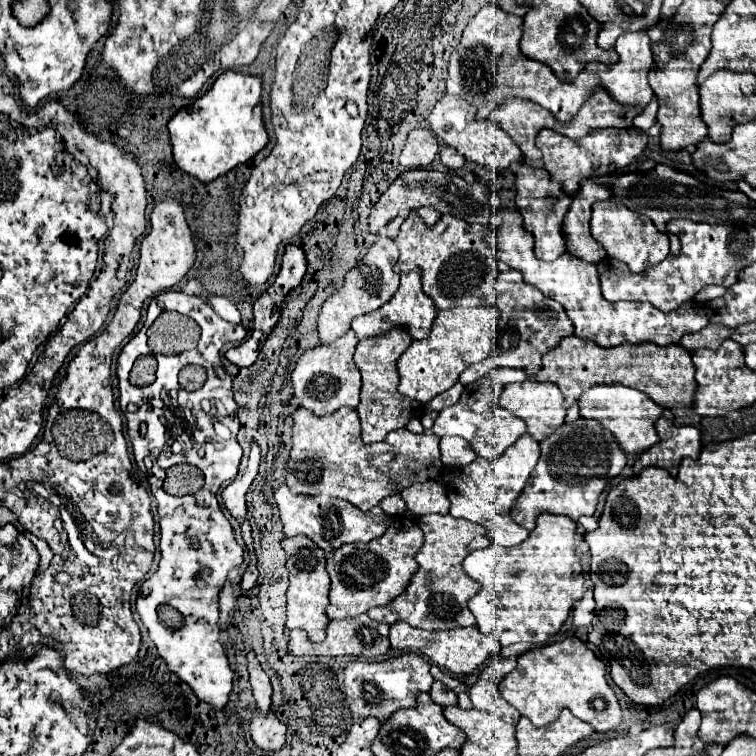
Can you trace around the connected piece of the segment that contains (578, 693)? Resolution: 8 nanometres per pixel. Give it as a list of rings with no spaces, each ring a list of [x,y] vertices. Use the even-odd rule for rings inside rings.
[[[575,638],[553,642],[547,648],[535,648],[521,654],[517,668],[501,682],[501,692],[503,698],[535,726],[555,722],[559,712],[565,708],[569,708],[579,720],[591,724],[595,732],[609,732],[621,724],[619,700],[607,682],[603,660],[597,658],[585,642]]]

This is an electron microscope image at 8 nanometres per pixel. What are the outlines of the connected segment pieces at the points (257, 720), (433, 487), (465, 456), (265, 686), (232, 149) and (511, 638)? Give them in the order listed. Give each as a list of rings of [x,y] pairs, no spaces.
[[[271,712],[271,714],[255,714],[253,720],[253,742],[269,752],[281,750],[285,744],[285,724]]]
[[[427,481],[415,483],[401,492],[407,510],[425,516],[425,514],[447,514],[450,502],[447,489],[439,482]]]
[[[457,436],[441,437],[439,448],[441,462],[446,468],[465,466],[475,460],[475,452],[471,452],[471,448],[465,444],[465,440]]]
[[[253,652],[247,654],[247,666],[249,666],[249,682],[253,688],[253,698],[257,702],[257,708],[261,712],[269,712],[271,706],[271,682],[269,676],[263,672],[263,668],[259,666],[257,658]]]
[[[241,72],[221,74],[213,88],[169,120],[175,164],[203,184],[251,160],[269,142],[261,112],[261,78]]]
[[[543,514],[537,520],[535,532],[531,532],[529,538],[519,546],[497,550],[497,544],[493,542],[483,550],[473,550],[463,560],[465,572],[473,576],[473,580],[481,586],[477,596],[469,600],[469,608],[483,634],[493,634],[499,638],[501,646],[511,646],[515,642],[543,644],[549,636],[561,630],[563,622],[569,618],[573,602],[581,600],[587,592],[583,568],[579,558],[575,556],[575,528],[577,524],[573,520],[567,520],[567,516]]]

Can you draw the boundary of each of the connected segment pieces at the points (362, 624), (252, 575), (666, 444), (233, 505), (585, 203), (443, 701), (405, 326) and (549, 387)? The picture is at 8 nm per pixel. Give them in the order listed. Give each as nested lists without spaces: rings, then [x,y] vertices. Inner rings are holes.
[[[367,614],[343,620],[331,620],[323,644],[311,644],[307,640],[307,634],[299,630],[291,630],[291,640],[289,640],[289,652],[293,656],[355,656],[363,660],[373,660],[377,656],[387,654],[387,650],[389,650],[389,626],[375,624],[375,620],[371,620]]]
[[[251,560],[249,566],[247,566],[247,570],[245,570],[245,574],[243,574],[241,588],[243,590],[249,590],[249,588],[255,586],[255,582],[257,582],[257,566],[255,566],[255,560]]]
[[[667,418],[655,422],[659,442],[645,450],[633,464],[633,474],[637,476],[641,468],[659,466],[669,470],[673,476],[683,458],[695,458],[701,452],[701,434],[693,426],[675,426]]]
[[[253,442],[251,454],[249,454],[249,464],[243,476],[235,478],[225,490],[223,490],[223,502],[227,506],[227,510],[231,512],[231,516],[237,522],[245,520],[245,492],[251,486],[251,482],[255,480],[259,470],[259,446]]]
[[[583,180],[583,188],[573,196],[561,224],[567,238],[567,254],[591,264],[599,264],[607,256],[589,232],[591,206],[599,200],[611,200],[611,190],[593,180]]]
[[[433,682],[431,698],[433,698],[433,702],[437,702],[437,704],[443,706],[443,708],[457,704],[457,694],[455,694],[453,690],[449,690],[443,682]]]
[[[413,270],[407,274],[401,274],[401,286],[387,304],[383,304],[379,310],[375,310],[371,314],[363,314],[363,316],[355,318],[351,322],[351,330],[357,334],[359,340],[363,340],[363,338],[381,336],[383,332],[389,332],[393,328],[401,328],[401,330],[409,332],[409,336],[413,340],[423,340],[429,336],[435,316],[437,316],[437,308],[431,304],[429,296],[423,296],[423,290],[421,290],[421,274],[417,270]]]
[[[525,380],[517,384],[507,384],[501,392],[501,406],[507,408],[511,414],[521,416],[527,422],[527,432],[535,436],[535,440],[549,438],[559,426],[565,422],[565,398],[559,392],[559,388],[551,382],[537,382],[537,380]]]

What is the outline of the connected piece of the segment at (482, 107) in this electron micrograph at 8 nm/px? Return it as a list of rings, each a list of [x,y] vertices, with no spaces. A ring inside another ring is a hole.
[[[489,4],[469,20],[461,42],[453,50],[449,62],[447,94],[461,96],[465,102],[473,104],[477,108],[477,120],[487,120],[505,98],[521,98],[547,108],[557,120],[569,122],[579,112],[581,104],[595,92],[595,88],[605,88],[609,96],[623,106],[629,104],[645,108],[651,102],[653,92],[647,84],[647,74],[653,66],[653,54],[647,32],[625,32],[619,36],[619,62],[589,62],[575,82],[561,82],[547,64],[539,64],[523,56],[519,52],[521,34],[523,18],[511,16],[495,4]]]

